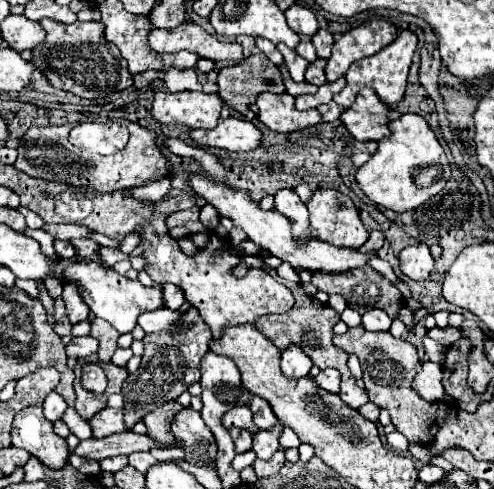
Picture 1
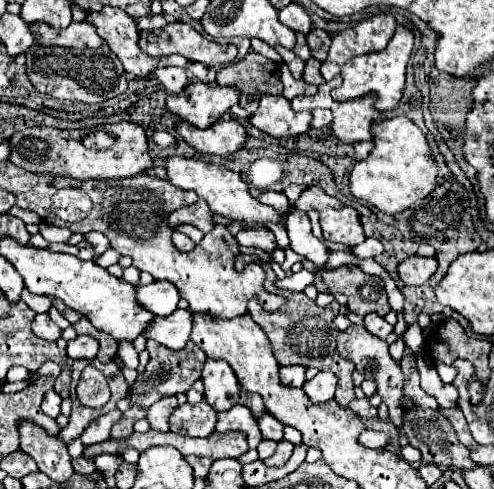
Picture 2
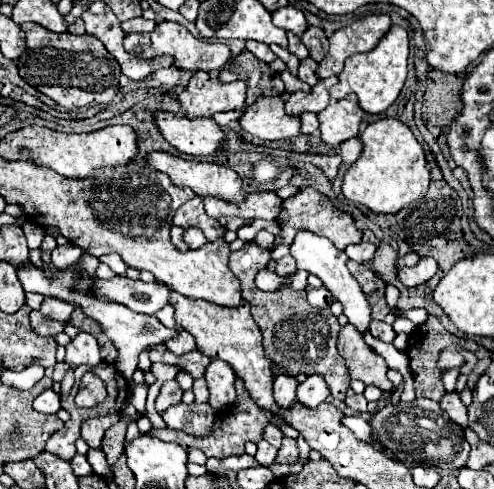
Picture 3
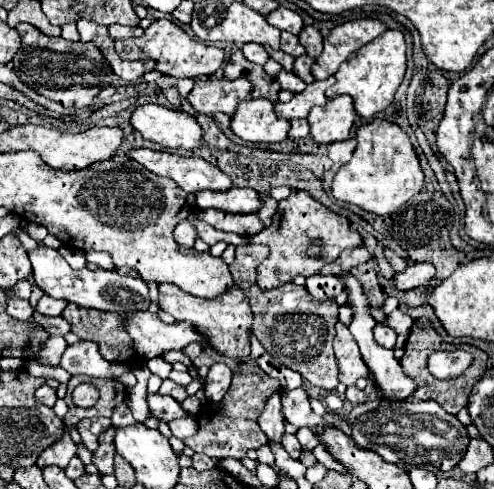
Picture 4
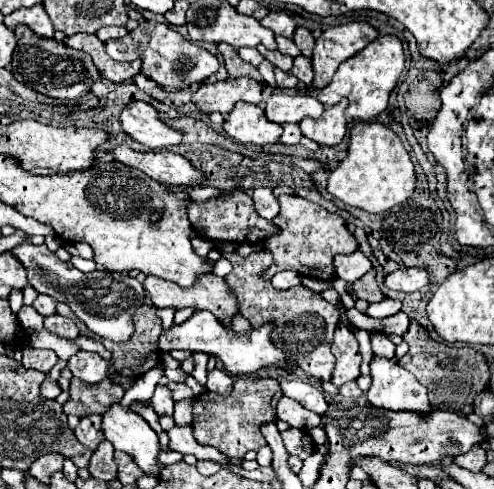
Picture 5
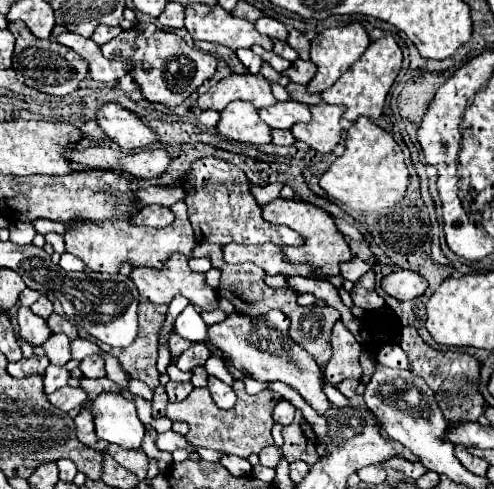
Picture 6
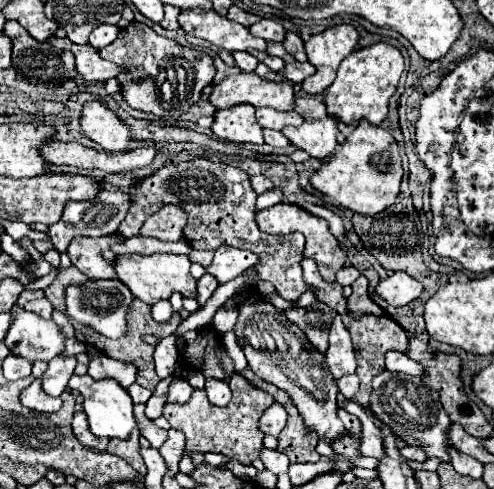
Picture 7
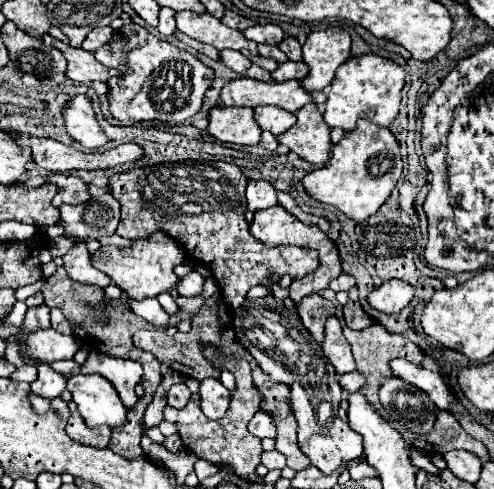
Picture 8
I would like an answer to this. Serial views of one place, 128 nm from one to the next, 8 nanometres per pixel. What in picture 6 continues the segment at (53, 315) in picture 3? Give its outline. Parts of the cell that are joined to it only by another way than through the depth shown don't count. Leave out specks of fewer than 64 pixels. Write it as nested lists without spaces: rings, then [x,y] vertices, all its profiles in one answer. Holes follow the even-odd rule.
[[[40,296],[34,304],[32,304],[32,312],[42,316],[42,318],[48,318],[52,314],[52,302],[48,300],[48,296]]]

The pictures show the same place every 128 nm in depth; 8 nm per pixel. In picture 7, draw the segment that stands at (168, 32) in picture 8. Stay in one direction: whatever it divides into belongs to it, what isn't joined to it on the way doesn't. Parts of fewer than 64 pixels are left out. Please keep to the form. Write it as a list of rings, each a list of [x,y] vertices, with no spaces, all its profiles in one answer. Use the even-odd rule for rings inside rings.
[[[164,6],[164,20],[160,22],[160,26],[162,28],[166,28],[166,30],[178,30],[180,28],[180,24],[178,24],[178,14],[180,14],[180,8],[176,8],[176,6]]]

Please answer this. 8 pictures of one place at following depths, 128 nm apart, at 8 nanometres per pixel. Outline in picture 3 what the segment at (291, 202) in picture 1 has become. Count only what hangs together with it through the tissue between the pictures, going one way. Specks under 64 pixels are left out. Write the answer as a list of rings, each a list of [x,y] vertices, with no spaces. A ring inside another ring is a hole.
[[[300,230],[300,232],[296,234],[292,246],[290,246],[290,254],[296,258],[296,266],[298,266],[298,268],[302,268],[302,270],[306,270],[306,272],[310,272],[310,274],[314,274],[314,276],[318,276],[318,278],[324,282],[324,286],[332,292],[332,296],[334,296],[338,302],[342,302],[344,314],[346,314],[348,322],[354,324],[360,332],[364,332],[364,330],[368,328],[370,320],[372,320],[372,318],[370,318],[370,306],[368,306],[368,302],[366,302],[366,298],[364,298],[364,294],[362,294],[358,282],[354,280],[354,276],[352,276],[352,274],[348,272],[348,268],[346,268],[346,260],[348,260],[346,252],[334,248],[332,242],[328,242],[324,236],[316,236],[314,232]]]

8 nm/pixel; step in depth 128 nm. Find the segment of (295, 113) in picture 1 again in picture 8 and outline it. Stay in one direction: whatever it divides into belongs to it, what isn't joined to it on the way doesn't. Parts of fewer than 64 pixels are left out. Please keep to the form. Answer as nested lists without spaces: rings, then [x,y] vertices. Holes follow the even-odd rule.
[[[212,108],[208,132],[226,144],[258,144],[260,126],[254,120],[252,108]]]

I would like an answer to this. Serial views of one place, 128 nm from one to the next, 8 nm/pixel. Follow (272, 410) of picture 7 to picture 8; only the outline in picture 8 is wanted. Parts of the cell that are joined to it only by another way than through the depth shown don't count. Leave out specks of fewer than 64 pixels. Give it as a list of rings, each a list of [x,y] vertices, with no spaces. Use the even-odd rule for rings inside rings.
[[[258,410],[248,424],[248,432],[256,438],[274,438],[276,436],[276,422],[270,412]]]

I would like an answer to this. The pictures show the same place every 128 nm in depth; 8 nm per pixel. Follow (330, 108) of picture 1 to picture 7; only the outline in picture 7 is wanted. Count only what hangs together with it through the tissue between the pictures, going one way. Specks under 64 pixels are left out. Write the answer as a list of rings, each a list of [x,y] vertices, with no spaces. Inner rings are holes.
[[[264,130],[264,142],[270,146],[276,146],[276,148],[286,148],[290,144],[288,138],[276,130]]]

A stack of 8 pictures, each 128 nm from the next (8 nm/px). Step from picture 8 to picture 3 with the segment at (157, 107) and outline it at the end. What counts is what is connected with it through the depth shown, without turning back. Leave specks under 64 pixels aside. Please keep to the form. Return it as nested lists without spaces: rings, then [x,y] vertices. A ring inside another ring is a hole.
[[[160,22],[156,26],[156,30],[148,32],[148,34],[128,34],[124,38],[124,48],[132,54],[136,54],[138,58],[154,58],[154,56],[162,56],[162,54],[168,54],[174,58],[174,66],[182,68],[182,70],[204,70],[204,72],[210,72],[210,70],[220,70],[224,68],[230,58],[232,58],[232,52],[230,52],[230,46],[228,44],[222,44],[222,42],[206,42],[206,40],[200,40],[200,38],[194,38],[182,24],[178,22]]]

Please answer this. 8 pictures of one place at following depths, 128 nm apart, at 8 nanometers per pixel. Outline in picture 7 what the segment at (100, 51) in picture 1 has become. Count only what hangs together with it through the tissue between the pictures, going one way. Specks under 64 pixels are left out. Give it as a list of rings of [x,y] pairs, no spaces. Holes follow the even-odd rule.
[[[8,20],[4,34],[12,38],[12,66],[30,82],[48,88],[60,86],[64,80],[76,78],[72,52],[54,54],[48,44],[34,40],[16,20]]]

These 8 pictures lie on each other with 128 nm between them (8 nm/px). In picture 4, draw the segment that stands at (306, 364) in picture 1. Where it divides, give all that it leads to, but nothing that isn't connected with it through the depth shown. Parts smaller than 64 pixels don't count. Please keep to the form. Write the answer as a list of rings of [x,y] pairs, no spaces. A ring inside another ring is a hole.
[[[278,388],[266,402],[264,412],[260,414],[260,428],[266,432],[266,436],[274,442],[280,442],[284,434],[284,414],[282,414],[282,394],[284,388]]]

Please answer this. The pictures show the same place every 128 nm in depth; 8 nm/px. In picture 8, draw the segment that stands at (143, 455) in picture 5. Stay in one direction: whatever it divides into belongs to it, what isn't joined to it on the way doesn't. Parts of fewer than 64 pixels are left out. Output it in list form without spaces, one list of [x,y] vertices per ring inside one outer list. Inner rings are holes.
[[[78,374],[68,378],[66,388],[72,392],[72,400],[78,404],[78,412],[90,428],[122,428],[126,424],[128,410],[116,388],[102,376]]]

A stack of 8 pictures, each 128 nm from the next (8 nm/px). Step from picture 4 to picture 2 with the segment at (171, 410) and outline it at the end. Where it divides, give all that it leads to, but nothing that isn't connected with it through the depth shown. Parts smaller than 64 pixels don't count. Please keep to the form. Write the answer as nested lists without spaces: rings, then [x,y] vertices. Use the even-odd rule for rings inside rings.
[[[182,404],[170,416],[170,430],[184,436],[210,436],[214,432],[216,412],[210,404]]]

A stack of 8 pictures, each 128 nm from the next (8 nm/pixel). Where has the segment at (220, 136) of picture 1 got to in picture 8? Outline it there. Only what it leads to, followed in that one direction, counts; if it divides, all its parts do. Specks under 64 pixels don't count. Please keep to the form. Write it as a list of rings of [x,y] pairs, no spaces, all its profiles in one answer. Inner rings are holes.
[[[84,94],[74,96],[74,100],[64,110],[64,118],[66,118],[68,134],[86,148],[98,150],[110,142],[106,132],[98,124],[98,118],[92,110],[92,102],[88,96]]]

